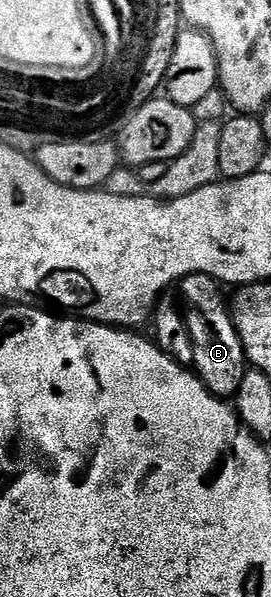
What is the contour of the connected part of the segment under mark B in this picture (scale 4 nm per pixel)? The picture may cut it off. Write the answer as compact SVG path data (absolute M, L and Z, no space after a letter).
M195 273L183 277L178 283L179 289L185 325L193 343L191 368L200 382L211 391L213 397L235 398L244 374L248 372L250 366L236 324L232 321L230 305L226 297L224 301L225 290L221 282L215 281L209 273Z

